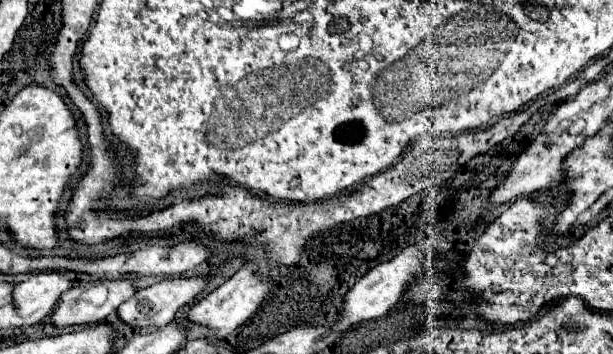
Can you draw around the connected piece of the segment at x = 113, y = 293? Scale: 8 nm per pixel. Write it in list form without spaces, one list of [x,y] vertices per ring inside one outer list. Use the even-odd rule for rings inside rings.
[[[97,280],[91,286],[75,286],[61,296],[59,308],[51,316],[55,326],[103,322],[121,302],[135,296],[137,286],[131,280]]]

